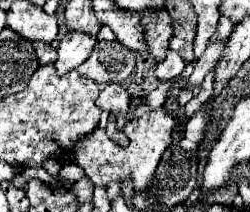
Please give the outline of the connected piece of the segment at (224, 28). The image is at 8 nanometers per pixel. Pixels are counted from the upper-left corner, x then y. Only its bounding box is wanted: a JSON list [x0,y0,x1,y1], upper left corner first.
[211,17,233,41]

